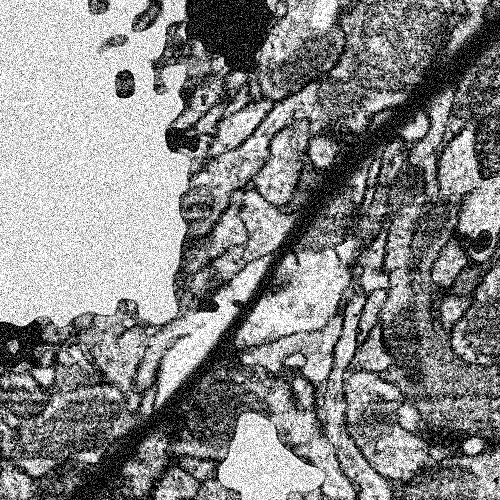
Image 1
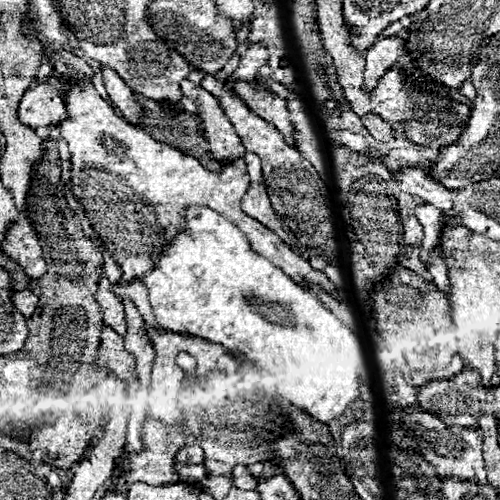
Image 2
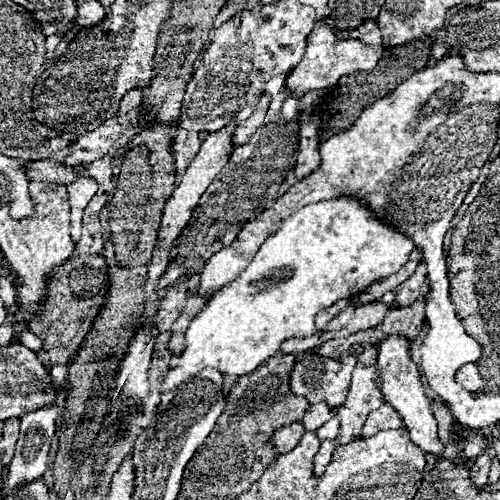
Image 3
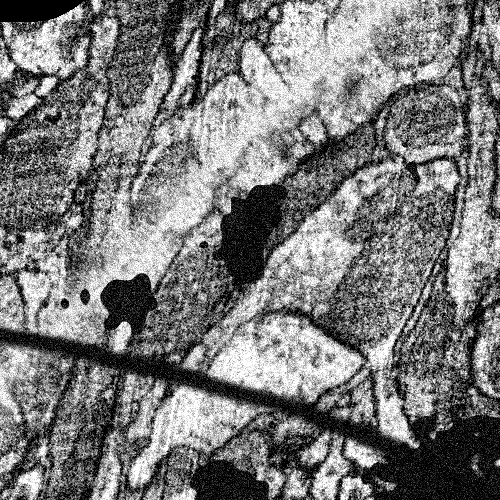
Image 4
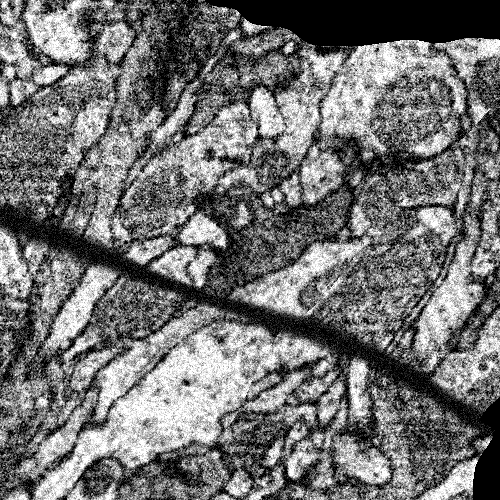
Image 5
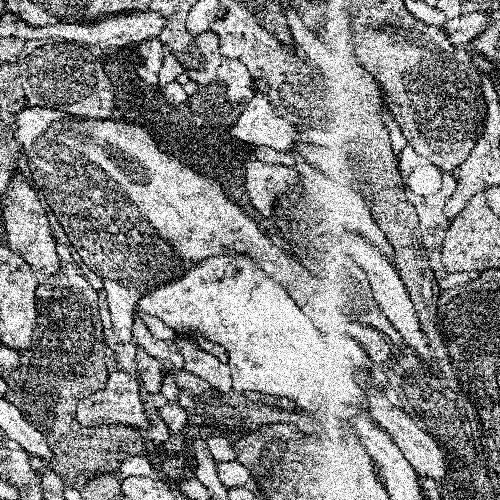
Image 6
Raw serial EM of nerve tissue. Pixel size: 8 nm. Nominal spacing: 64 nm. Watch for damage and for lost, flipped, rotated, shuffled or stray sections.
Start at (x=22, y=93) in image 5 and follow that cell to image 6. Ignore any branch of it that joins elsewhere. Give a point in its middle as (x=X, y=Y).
(x=464, y=29)

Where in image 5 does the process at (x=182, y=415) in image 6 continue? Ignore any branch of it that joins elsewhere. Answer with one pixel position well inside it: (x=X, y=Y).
(x=298, y=464)

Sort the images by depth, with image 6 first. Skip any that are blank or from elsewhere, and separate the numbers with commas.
6, 5, 4, 3, 2, 1

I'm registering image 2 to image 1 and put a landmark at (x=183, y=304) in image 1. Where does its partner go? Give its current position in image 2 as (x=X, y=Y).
(x=298, y=272)

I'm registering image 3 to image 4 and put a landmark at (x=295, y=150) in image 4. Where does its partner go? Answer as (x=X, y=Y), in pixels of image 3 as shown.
(x=353, y=49)

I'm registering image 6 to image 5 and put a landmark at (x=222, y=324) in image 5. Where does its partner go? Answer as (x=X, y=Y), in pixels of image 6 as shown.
(x=235, y=255)

